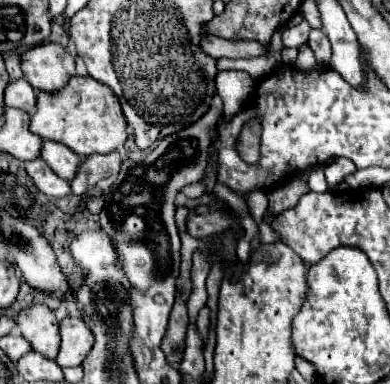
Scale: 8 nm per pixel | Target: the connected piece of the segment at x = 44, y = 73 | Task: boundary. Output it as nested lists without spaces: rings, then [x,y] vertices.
[[[56,42],[28,48],[20,54],[20,60],[24,80],[28,80],[36,90],[52,92],[56,88],[64,88],[64,84],[68,84],[68,80],[76,74],[74,56]]]

